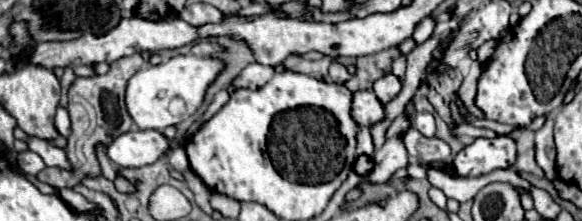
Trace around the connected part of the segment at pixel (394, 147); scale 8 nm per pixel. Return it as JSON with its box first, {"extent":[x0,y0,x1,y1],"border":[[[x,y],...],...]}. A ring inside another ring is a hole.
{"extent":[361,137,409,185],"border":[[[401,137],[387,139],[385,145],[381,147],[381,151],[377,151],[371,159],[375,165],[373,171],[369,171],[365,177],[361,177],[363,183],[371,183],[371,185],[387,183],[397,169],[407,167],[407,163],[409,163],[409,157],[401,143]]]}

